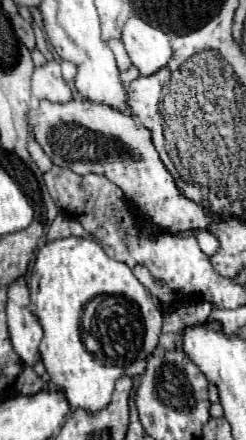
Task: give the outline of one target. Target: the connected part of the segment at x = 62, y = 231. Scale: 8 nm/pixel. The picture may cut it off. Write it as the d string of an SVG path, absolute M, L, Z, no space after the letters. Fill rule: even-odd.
M58 215L54 219L54 223L48 229L48 241L56 241L62 237L70 237L70 235L80 235L80 237L92 237L86 231L80 233L80 225L74 223L74 219L64 219L66 215Z

